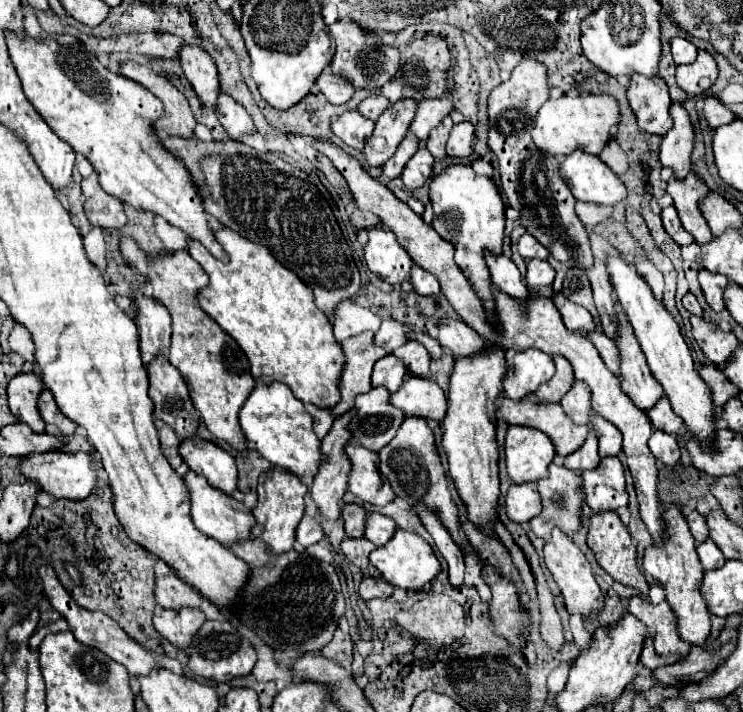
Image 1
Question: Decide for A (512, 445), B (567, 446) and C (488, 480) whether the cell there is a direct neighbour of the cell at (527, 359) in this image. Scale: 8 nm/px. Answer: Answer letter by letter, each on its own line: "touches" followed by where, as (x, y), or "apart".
A: apart
B: touches (515, 399)
C: touches (503, 376)

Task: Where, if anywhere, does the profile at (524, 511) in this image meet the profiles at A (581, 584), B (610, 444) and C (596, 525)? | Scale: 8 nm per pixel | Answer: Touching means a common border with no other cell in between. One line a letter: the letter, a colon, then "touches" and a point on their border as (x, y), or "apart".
A: apart
B: apart
C: apart

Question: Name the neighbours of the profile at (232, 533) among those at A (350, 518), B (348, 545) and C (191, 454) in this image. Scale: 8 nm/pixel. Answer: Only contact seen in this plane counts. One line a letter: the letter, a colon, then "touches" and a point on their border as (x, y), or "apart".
A: apart
B: apart
C: touches (209, 484)

